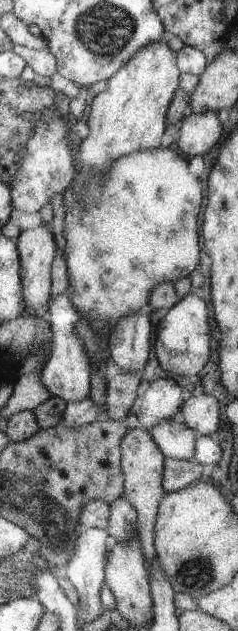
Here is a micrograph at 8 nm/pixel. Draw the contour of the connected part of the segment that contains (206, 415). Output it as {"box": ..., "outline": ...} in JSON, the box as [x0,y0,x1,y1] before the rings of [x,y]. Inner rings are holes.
{"box":[180,395,222,437],"outline":[[[188,395],[188,399],[181,408],[180,419],[192,427],[196,434],[210,435],[214,437],[222,424],[220,424],[220,402],[211,395],[193,396]]]}

